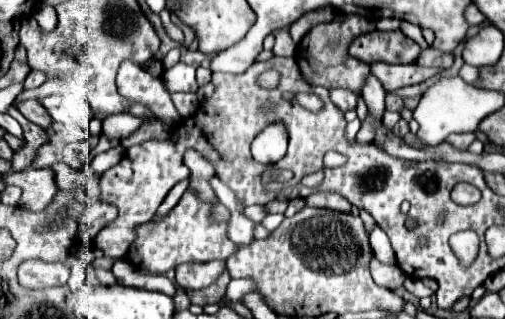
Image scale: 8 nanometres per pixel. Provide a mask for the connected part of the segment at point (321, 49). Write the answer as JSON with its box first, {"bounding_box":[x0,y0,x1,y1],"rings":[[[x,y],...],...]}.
{"bounding_box":[297,16,375,92],"rings":[[[347,16],[345,22],[329,22],[319,24],[311,32],[303,36],[303,40],[297,44],[297,64],[303,74],[303,78],[313,86],[325,86],[325,88],[345,88],[351,92],[361,92],[365,86],[367,76],[371,74],[367,62],[359,62],[347,54],[347,48],[351,40],[361,34],[375,28],[373,22],[369,22],[363,16]]]}

